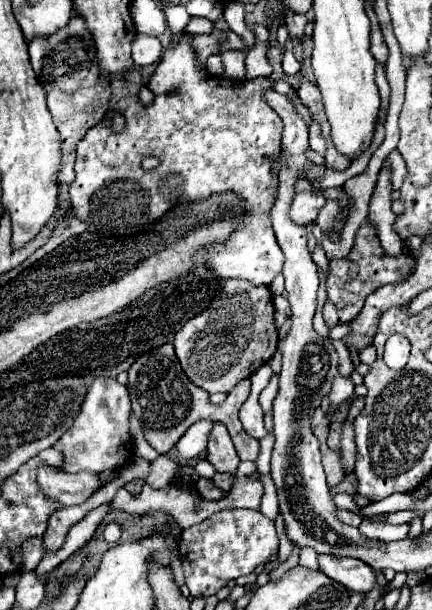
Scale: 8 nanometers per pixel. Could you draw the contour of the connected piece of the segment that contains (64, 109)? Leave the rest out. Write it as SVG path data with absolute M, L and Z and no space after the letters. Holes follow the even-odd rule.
M94 63L94 67L90 69L90 75L86 83L80 85L80 89L72 95L66 95L62 91L50 91L48 93L48 109L52 113L52 119L62 135L62 165L60 165L60 173L58 173L58 183L60 183L60 205L70 209L70 199L68 199L68 185L74 179L74 159L76 159L76 143L84 137L84 133L88 129L92 129L94 125L100 123L100 119L104 119L106 111L108 111L108 103L110 103L110 79L108 77L100 77L98 67ZM98 103L100 103L100 119L98 119Z

